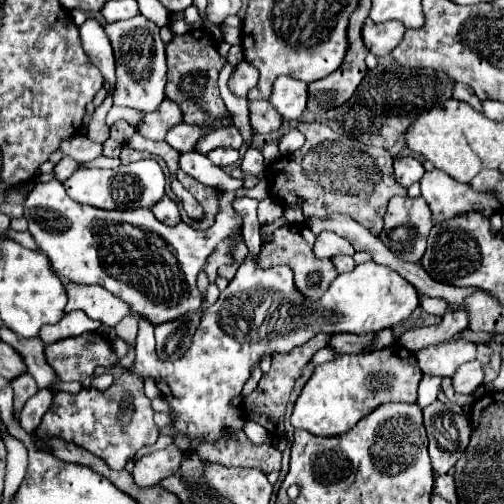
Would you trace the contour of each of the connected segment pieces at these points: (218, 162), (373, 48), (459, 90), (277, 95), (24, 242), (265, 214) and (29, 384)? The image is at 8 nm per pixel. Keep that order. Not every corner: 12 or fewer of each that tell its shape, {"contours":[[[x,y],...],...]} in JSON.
{"contours":[[[215,148],[207,158],[219,168],[239,160],[239,150]],[[401,22],[363,26],[363,42],[375,56],[387,56],[403,38]],[[455,82],[453,98],[481,110],[481,102],[467,84]],[[279,76],[269,102],[285,120],[307,108],[307,82]],[[7,230],[8,236],[23,247],[34,250],[35,240],[29,233]],[[273,196],[261,200],[257,212],[261,224],[283,218],[283,206]],[[31,374],[11,382],[15,400],[13,412],[19,418],[25,402],[39,392]]]}

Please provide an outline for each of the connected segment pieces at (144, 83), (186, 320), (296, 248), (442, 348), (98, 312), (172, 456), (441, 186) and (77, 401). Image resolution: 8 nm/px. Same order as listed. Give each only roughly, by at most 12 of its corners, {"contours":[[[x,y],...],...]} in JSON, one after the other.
{"contours":[[[109,22],[115,106],[151,112],[165,100],[159,26]],[[203,308],[155,326],[157,356],[177,360],[199,328]],[[285,224],[263,244],[257,266],[289,266],[307,300],[337,278],[331,260],[313,254],[305,224]],[[451,340],[417,352],[423,374],[453,376],[473,360],[475,342]],[[65,284],[65,312],[115,326],[131,306],[99,285]],[[175,444],[135,464],[137,486],[151,488],[179,470],[183,452]],[[439,168],[421,178],[435,222],[471,210],[491,216],[495,194],[475,192]],[[143,382],[57,392],[35,434],[123,470],[159,436]]]}

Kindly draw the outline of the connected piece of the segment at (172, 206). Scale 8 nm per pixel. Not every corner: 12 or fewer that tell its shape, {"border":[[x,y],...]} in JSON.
{"border":[[163,196],[151,212],[167,226],[181,222],[177,202]]}

